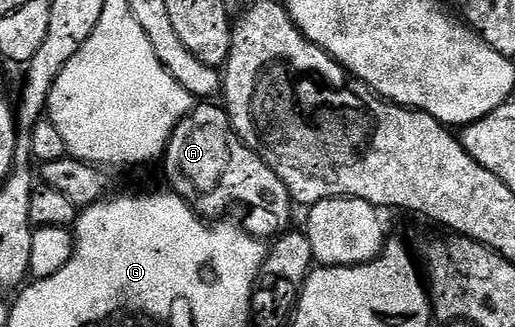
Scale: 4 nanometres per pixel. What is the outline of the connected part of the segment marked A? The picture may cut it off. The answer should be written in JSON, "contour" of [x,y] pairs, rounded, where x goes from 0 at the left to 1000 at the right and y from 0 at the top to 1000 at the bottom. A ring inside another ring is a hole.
{"contour":[[[384,318],[371,333],[361,358],[346,373],[346,388],[334,404],[334,416],[322,443],[322,465],[315,483],[315,502],[322,514],[322,544],[330,554],[328,578],[348,593],[367,630],[394,670],[423,673],[445,630],[464,618],[478,639],[478,679],[474,700],[493,728],[530,734],[561,706],[563,630],[567,609],[551,550],[520,514],[520,502],[489,453],[482,453],[462,422],[454,385],[447,376],[447,355],[429,321]]]}

